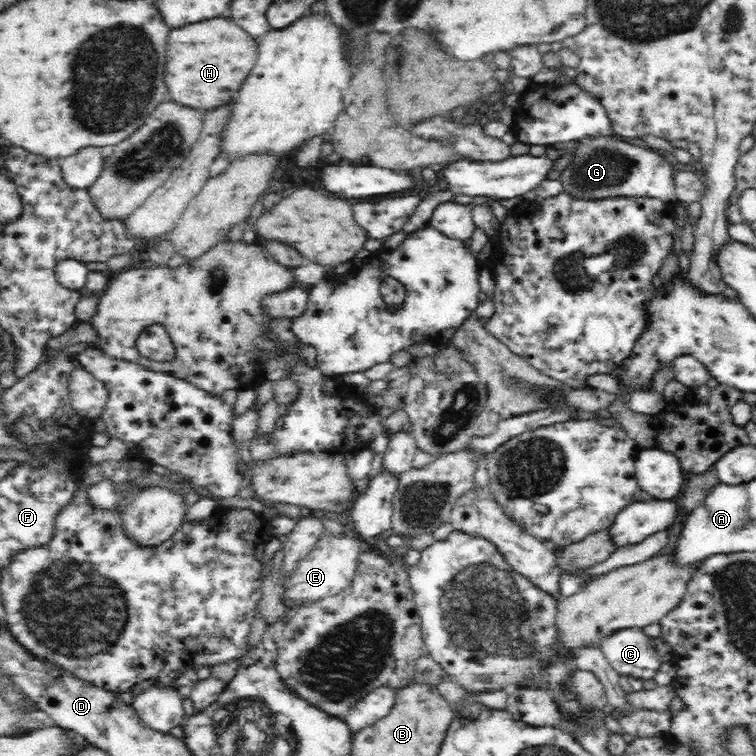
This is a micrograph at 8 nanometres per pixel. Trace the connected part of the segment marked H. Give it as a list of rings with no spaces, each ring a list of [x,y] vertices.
[[[212,18],[180,30],[172,30],[168,36],[168,60],[166,60],[166,86],[170,100],[188,106],[212,110],[224,106],[232,94],[240,88],[256,62],[256,42],[230,18]]]

